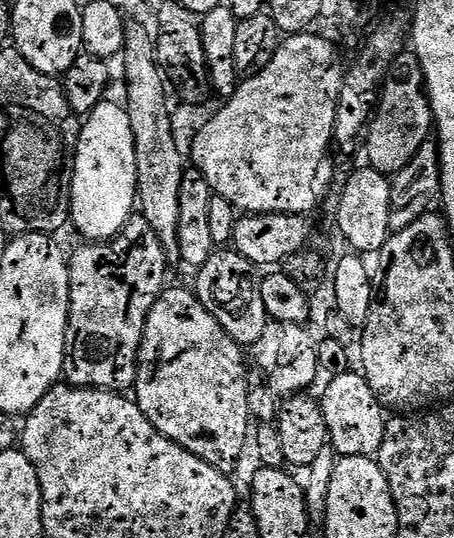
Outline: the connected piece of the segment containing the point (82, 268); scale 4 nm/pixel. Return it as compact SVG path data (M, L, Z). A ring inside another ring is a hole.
M137 213L125 222L125 228L120 231L114 239L108 241L89 241L81 247L73 256L67 259L67 276L70 279L70 307L69 307L69 323L66 325L66 343L67 359L71 364L71 370L68 372L68 382L75 387L84 387L86 389L96 389L98 391L116 391L125 393L137 382L137 354L141 348L141 338L143 337L143 329L147 321L147 313L155 305L157 298L161 296L161 292L166 290L165 283L165 258L167 252L159 241L159 237L155 233L152 225L146 221L145 216Z

